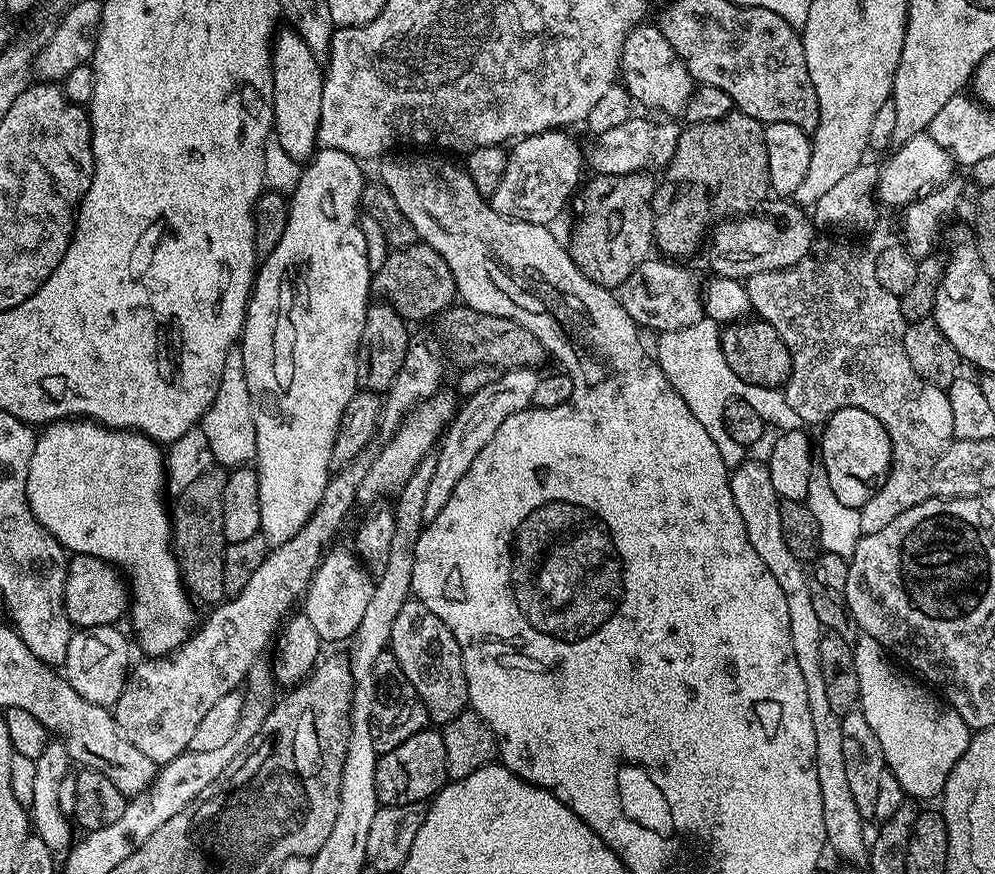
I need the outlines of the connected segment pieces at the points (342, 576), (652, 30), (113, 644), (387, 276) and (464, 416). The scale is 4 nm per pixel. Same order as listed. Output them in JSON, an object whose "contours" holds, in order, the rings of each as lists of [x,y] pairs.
{"contours":[[[[329,547],[325,551],[320,565],[316,567],[312,581],[304,591],[302,614],[306,618],[310,618],[314,630],[318,630],[321,641],[343,640],[343,642],[348,642],[361,625],[362,618],[365,617],[373,585],[373,573],[361,564],[359,556],[351,547]]],[[[641,22],[626,34],[620,51],[619,79],[637,105],[645,104],[648,108],[657,108],[664,112],[660,114],[683,113],[686,102],[692,96],[693,78],[686,70],[682,58],[678,58],[674,46],[666,42],[666,34],[662,34],[655,23],[648,23]]],[[[99,624],[73,631],[62,665],[62,675],[68,684],[74,686],[86,702],[94,702],[106,709],[111,709],[118,702],[130,671],[128,640],[118,629],[110,624]]],[[[417,242],[408,248],[397,248],[389,251],[386,262],[372,274],[372,292],[383,303],[390,305],[405,322],[426,320],[430,316],[437,317],[447,308],[453,307],[457,299],[454,274],[450,274],[450,266],[428,244]]],[[[510,368],[501,371],[497,376],[500,376],[497,380],[482,385],[463,405],[459,405],[441,436],[434,456],[434,475],[430,478],[426,488],[426,499],[423,502],[425,523],[436,518],[439,511],[446,506],[454,487],[462,480],[467,470],[470,470],[471,463],[486,446],[486,442],[494,438],[498,426],[502,426],[502,422],[506,422],[510,414],[518,414],[532,404],[541,373],[536,368]]]]}

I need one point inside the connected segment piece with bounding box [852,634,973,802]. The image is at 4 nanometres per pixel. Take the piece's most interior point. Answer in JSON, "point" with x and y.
{"point":[922,737]}

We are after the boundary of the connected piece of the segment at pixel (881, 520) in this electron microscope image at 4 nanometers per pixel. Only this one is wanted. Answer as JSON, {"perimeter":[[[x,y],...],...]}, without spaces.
{"perimeter":[[[817,239],[808,256],[793,268],[755,272],[747,277],[746,287],[755,315],[774,326],[782,342],[786,342],[786,350],[790,350],[792,373],[782,391],[800,421],[820,426],[840,408],[857,408],[874,414],[886,426],[886,434],[890,434],[892,465],[888,477],[859,509],[863,534],[878,534],[898,514],[906,514],[906,510],[929,500],[930,470],[934,470],[934,462],[952,445],[954,414],[950,414],[947,391],[922,379],[914,366],[910,366],[910,358],[906,358],[906,321],[900,309],[900,297],[890,294],[878,282],[875,255],[856,244]]]}

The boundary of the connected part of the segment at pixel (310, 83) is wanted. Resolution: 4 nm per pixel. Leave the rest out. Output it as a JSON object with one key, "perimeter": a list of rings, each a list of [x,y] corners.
{"perimeter":[[[281,27],[272,42],[272,126],[274,138],[290,158],[299,162],[312,159],[317,151],[317,120],[324,85],[322,64],[293,28]]]}

